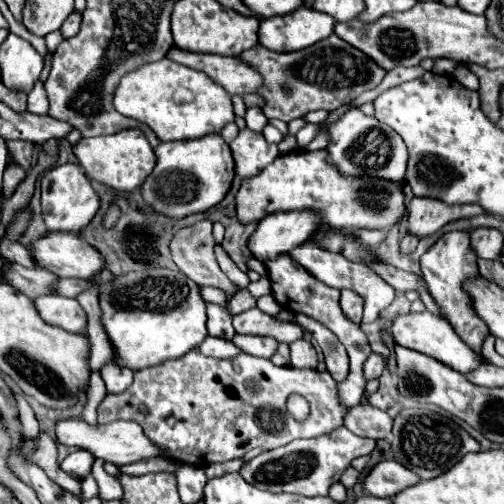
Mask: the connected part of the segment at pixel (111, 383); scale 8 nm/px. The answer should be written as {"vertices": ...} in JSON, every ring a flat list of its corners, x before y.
{"vertices":[[108,363,108,365,104,365,100,369,100,375,102,375,104,383,106,383,108,393,120,393,120,391,130,387,134,373,130,369,124,369,124,367,116,365,116,363]]}

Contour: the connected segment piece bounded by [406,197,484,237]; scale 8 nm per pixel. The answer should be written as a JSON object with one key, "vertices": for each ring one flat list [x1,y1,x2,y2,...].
{"vertices":[[414,197,408,203,408,233,416,237,428,237,442,229,446,223,470,219,482,213,484,209,480,205,446,205,442,201]]}

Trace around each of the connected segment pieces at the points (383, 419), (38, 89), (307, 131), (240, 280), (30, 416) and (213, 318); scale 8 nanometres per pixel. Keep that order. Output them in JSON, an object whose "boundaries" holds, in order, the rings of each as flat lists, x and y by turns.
{"boundaries":[[[358,403,356,407,348,409,344,417,344,427,360,437,384,439,392,431,392,419,370,403]],[[40,81,34,85,34,89,28,95,27,110,30,113,36,113,36,115,48,114,49,101,48,97,46,97,46,91,44,91,44,85]],[[308,123,304,129,300,129,300,131,296,133,298,145,300,145,300,147,308,145,308,143,310,143,310,141,316,137,316,133,318,133,318,127,320,127,320,125,312,125,312,123]],[[216,245,216,257,218,257,220,269,228,275,228,279,230,279,238,289,244,289,244,287,250,283,248,275,246,275,244,271,240,271,240,269,232,263,232,259,226,255,226,251,224,251,220,245]],[[13,393,13,396,16,400,23,433,28,439,35,439,40,433,40,428,32,408,28,404,24,395]],[[206,303,206,313,208,313,208,335,210,337,224,337,232,339,236,331,232,329,232,315,216,303]]]}

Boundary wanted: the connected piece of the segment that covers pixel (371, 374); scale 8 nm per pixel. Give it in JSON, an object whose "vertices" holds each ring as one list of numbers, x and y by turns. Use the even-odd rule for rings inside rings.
{"vertices":[[372,353,372,355,368,357,368,361,364,363,364,379,366,379,366,381,378,379,378,377,382,375,384,367,386,367,386,359,380,357,380,355,376,355,376,353]]}

